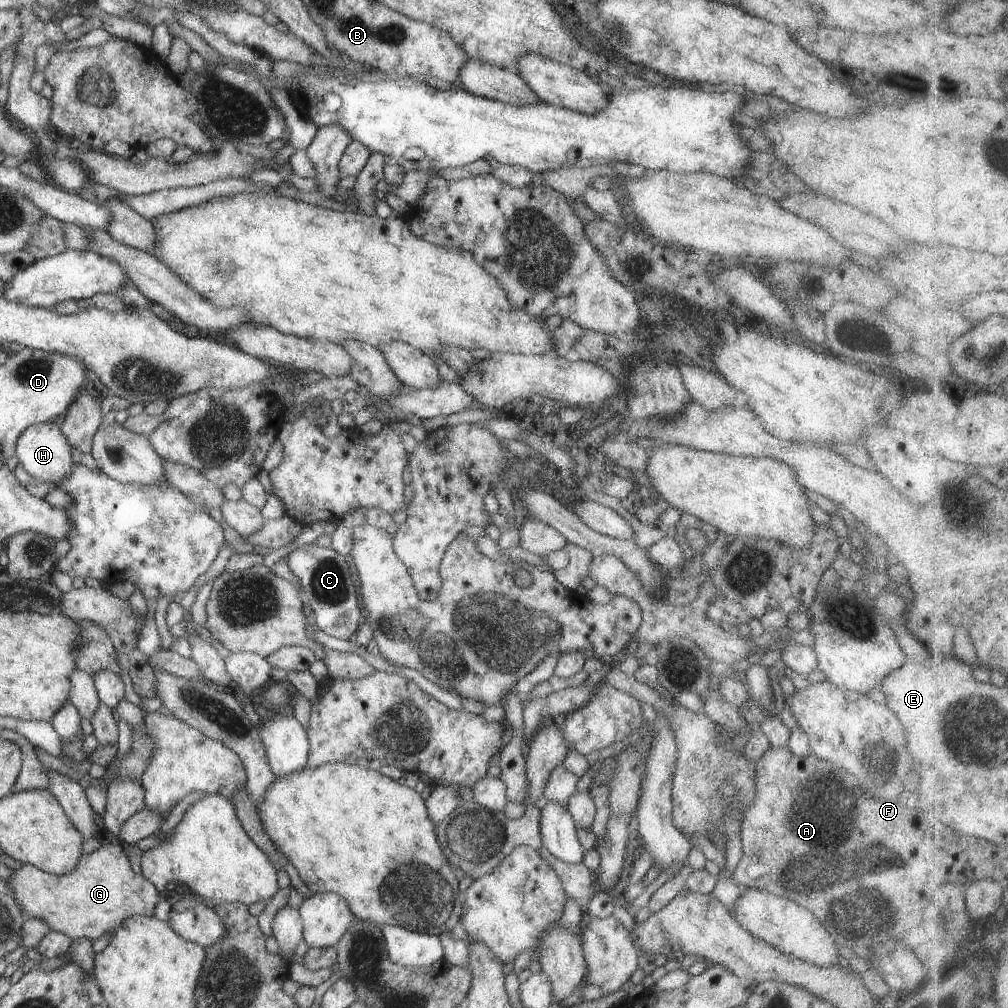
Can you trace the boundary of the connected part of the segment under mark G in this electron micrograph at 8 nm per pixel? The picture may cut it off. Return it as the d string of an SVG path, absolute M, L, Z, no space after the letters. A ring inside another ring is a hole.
M100 844L89 854L81 853L70 873L54 875L33 865L21 865L6 881L23 913L45 921L51 931L63 933L72 941L80 936L90 941L104 932L112 936L117 925L130 916L153 916L153 907L161 898L153 884L133 873L125 848L117 844Z

